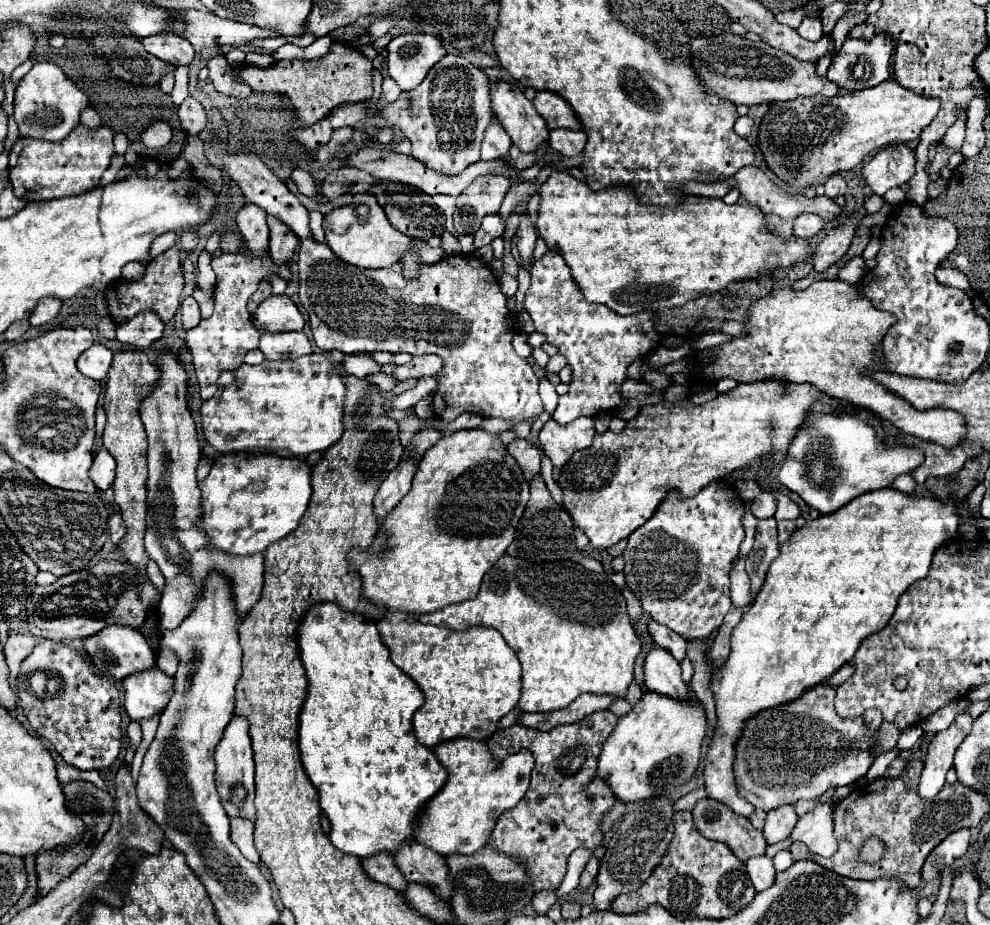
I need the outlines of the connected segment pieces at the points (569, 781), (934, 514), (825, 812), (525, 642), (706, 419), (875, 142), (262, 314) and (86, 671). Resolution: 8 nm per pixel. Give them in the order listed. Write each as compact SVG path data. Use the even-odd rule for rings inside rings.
M599 710L581 722L557 726L549 732L515 724L495 732L487 740L493 760L505 760L521 748L527 748L535 758L527 796L499 816L485 844L495 852L505 852L509 858L519 860L529 872L535 892L559 888L567 872L567 858L575 848L593 850L601 844L599 820L613 806L615 796L611 786L597 774L597 760L617 720L613 712Z
M885 488L885 490L873 490L873 492L867 492L855 500L851 500L849 504L845 504L843 508L835 510L833 514L825 514L825 516L819 516L815 520L807 520L801 528L797 528L791 538L781 546L781 554L771 562L769 566L769 572L767 572L767 578L765 578L765 584L763 588L759 590L755 602L749 606L749 610L743 614L743 620L737 624L737 628L733 630L731 634L731 654L727 658L727 662L713 674L713 680L711 680L711 690L713 690L713 696L715 696L715 704L717 704L717 720L719 720L719 730L715 732L713 740L711 740L711 750L707 754L707 762L705 762L705 786L707 786L707 796L709 798L717 798L719 802L727 804L733 812L749 818L753 814L753 804L749 804L747 800L743 800L739 794L737 794L737 788L735 788L735 778L733 778L733 760L735 760L735 752L733 752L733 746L737 742L737 736L741 734L741 728L745 724L745 720L749 716L753 716L755 712L759 710L765 710L765 708L771 708L771 706L779 706L779 704L785 704L785 702L791 702L795 698L799 698L801 692L805 692L807 688L813 688L815 684L821 684L825 678L829 678L833 672L837 672L843 664L847 664L853 654L857 652L859 644L863 638L867 638L869 634L875 634L879 632L887 622L889 618L893 616L895 612L895 606L897 606L897 600L899 596L919 578L925 578L927 572L929 572L929 566L931 566L931 558L935 554L935 550L951 536L951 532L957 532L959 524L961 524L961 516L957 514L957 500L955 498L949 498L949 500L937 500L937 498L927 498L927 496L917 496L917 494L905 494L905 492L899 492L899 490L893 490L893 488Z
M819 804L811 812L803 814L793 832L791 840L805 842L815 854L833 856L837 852L837 840L833 838L833 804Z
M501 556L485 574L477 598L445 606L433 614L421 614L417 620L453 630L465 630L477 624L499 630L523 666L523 686L517 702L523 712L561 710L581 694L607 694L623 698L633 682L635 658L641 652L641 640L631 626L623 594L613 586L607 574L591 572L573 560L565 560L561 566L549 564L541 570L541 574L537 574L525 560Z
M779 380L737 384L733 390L723 392L715 400L701 406L687 400L677 404L659 402L655 406L643 406L639 414L625 424L623 432L615 434L607 430L603 434L595 434L589 448L573 452L571 460L561 468L557 476L557 484L563 492L563 506L577 524L577 528L585 532L591 548L611 548L621 538L627 538L631 532L643 526L649 516L653 516L657 504L665 498L669 490L679 490L683 496L693 496L709 482L719 480L733 470L751 468L767 452L787 454L791 442L803 428L815 402L827 404L833 414L863 410L845 400L825 396L809 384L783 384Z
M885 80L881 82L881 86L843 96L837 94L833 98L817 94L817 96L799 96L787 102L773 102L761 120L757 140L769 170L779 180L783 180L793 188L809 188L813 184L823 184L835 172L855 168L861 160L865 160L865 156L881 150L887 144L917 140L919 132L935 118L937 110L939 110L939 100L913 94L907 88L899 86L895 80Z
M271 294L269 298L265 298L253 316L253 324L257 330L265 332L303 330L305 326L299 308L287 294L281 296Z
M41 640L33 654L27 656L27 660L21 664L21 672L17 678L17 692L19 692L19 704L23 706L23 712L31 724L31 728L37 732L39 738L45 738L51 742L51 746L61 754L61 758L79 768L79 770L101 770L107 768L121 750L121 714L119 714L119 690L111 680L103 680L95 674L83 656L79 656L73 648L69 648L63 642L53 640ZM35 672L45 672L47 676L59 676L61 688L59 690L41 690L35 692Z

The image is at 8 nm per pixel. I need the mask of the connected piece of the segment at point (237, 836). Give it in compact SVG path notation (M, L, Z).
M231 818L231 840L237 844L237 848L241 850L241 854L247 860L257 864L259 854L253 844L253 828L255 828L255 824L247 818Z

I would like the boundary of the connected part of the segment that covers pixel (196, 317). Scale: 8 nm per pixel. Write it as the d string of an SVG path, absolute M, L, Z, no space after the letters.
M192 296L187 297L183 304L181 304L182 324L189 330L193 326L199 324L201 314L199 314L199 304L193 299Z

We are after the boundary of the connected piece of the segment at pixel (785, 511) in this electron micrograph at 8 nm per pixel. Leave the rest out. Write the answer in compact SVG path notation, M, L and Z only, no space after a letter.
M773 490L771 494L773 494L775 500L777 500L775 520L785 520L785 518L797 518L797 516L799 516L797 504L795 504L783 490Z

